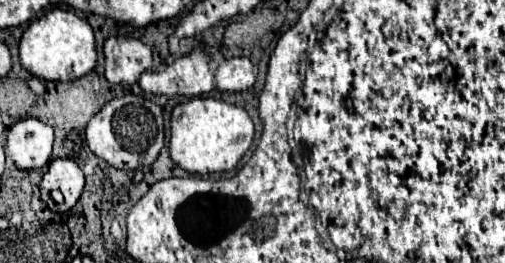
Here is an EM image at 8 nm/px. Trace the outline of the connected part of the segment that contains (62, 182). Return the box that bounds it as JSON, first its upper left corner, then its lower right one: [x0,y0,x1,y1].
[41,157,85,213]

